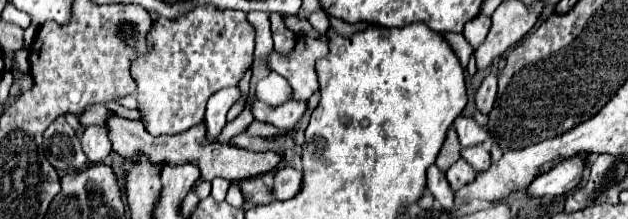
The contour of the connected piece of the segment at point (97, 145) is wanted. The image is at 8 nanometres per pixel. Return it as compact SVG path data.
M91 125L83 131L81 145L85 155L89 157L91 163L103 161L113 149L111 149L111 139L107 139L107 125Z

